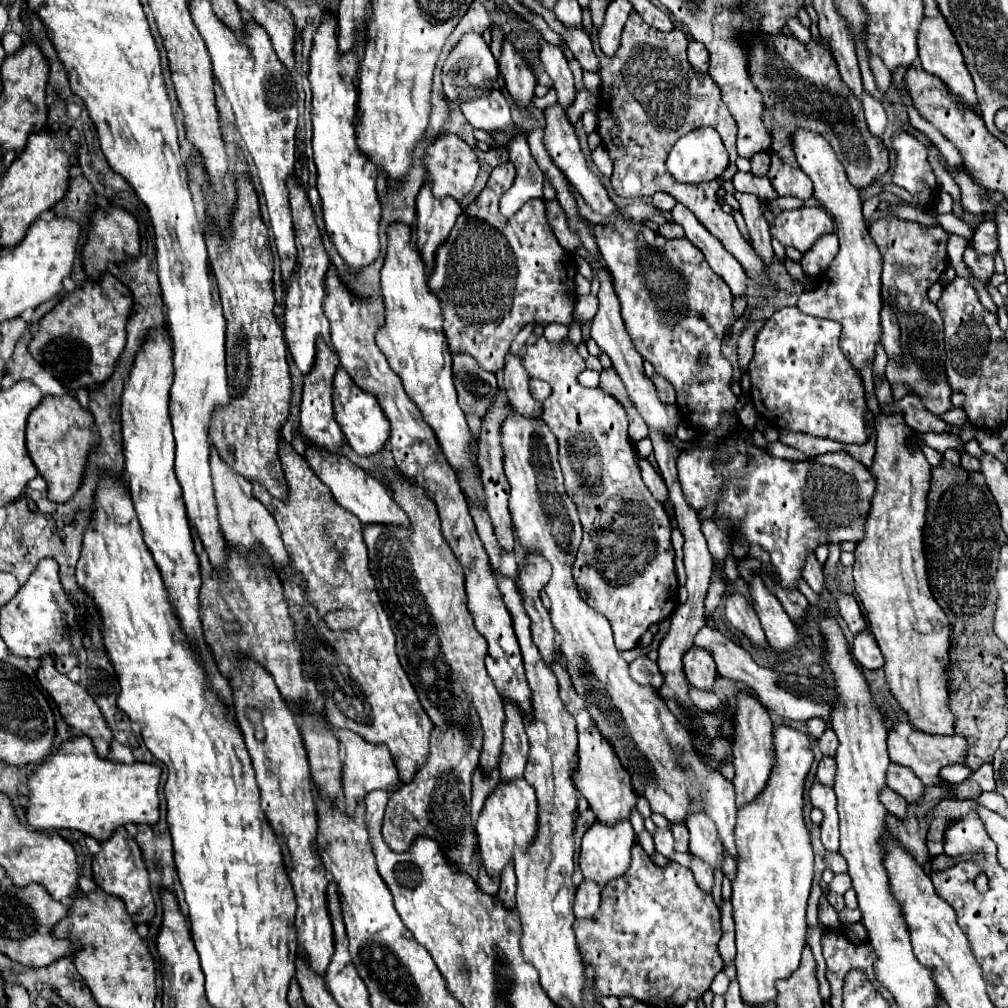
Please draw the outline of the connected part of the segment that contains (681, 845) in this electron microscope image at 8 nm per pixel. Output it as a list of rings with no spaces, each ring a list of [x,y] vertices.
[[[674,824],[672,834],[674,834],[674,840],[676,840],[676,844],[674,844],[676,852],[688,852],[688,836],[690,836],[688,828],[682,826],[682,824]]]

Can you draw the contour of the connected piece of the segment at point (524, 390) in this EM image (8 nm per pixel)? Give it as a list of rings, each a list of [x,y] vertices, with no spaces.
[[[518,354],[506,356],[506,366],[504,366],[504,386],[508,388],[508,398],[516,406],[516,410],[524,416],[540,416],[542,406],[536,402],[530,392],[528,392],[528,382],[530,376],[522,364],[522,358]]]

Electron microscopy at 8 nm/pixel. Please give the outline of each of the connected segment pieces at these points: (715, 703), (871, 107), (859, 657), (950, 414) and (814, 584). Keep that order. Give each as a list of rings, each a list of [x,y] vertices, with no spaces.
[[[690,686],[690,692],[692,692],[692,700],[698,708],[708,710],[708,712],[720,708],[720,698],[712,690],[696,690]]]
[[[864,92],[862,94],[862,106],[864,106],[864,112],[866,112],[866,122],[868,122],[870,132],[878,140],[882,140],[884,130],[886,130],[886,112],[884,112],[882,104]]]
[[[868,630],[856,634],[856,638],[852,642],[852,656],[856,658],[856,662],[862,668],[868,668],[868,670],[876,670],[876,668],[884,666],[882,652],[880,652],[874,636]]]
[[[954,408],[940,416],[948,425],[955,425],[961,428],[967,421],[967,415],[963,408]]]
[[[810,554],[806,558],[806,564],[804,564],[804,570],[802,570],[802,576],[804,580],[808,582],[808,586],[814,590],[814,592],[822,592],[824,590],[824,574],[822,574],[822,564],[816,560],[814,554]]]

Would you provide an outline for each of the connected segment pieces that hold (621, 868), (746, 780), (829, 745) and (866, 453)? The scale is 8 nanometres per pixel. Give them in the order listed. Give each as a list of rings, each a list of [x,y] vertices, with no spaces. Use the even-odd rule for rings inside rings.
[[[622,820],[616,826],[604,826],[600,822],[592,824],[590,830],[582,838],[582,852],[580,852],[580,870],[586,880],[592,880],[600,886],[608,884],[616,876],[624,876],[630,864],[630,850],[634,846],[634,830],[628,820]]]
[[[740,694],[738,696],[738,706],[736,706],[736,736],[734,736],[734,768],[736,768],[736,776],[732,780],[732,784],[736,786],[736,804],[738,808],[750,804],[752,800],[756,800],[756,796],[760,796],[760,792],[764,792],[772,770],[774,770],[774,740],[772,740],[772,722],[768,716],[768,710],[754,700],[752,696]]]
[[[826,728],[826,730],[824,730],[824,734],[822,734],[820,740],[818,740],[818,746],[820,746],[822,754],[834,756],[834,752],[836,752],[836,748],[838,748],[838,740],[836,740],[836,734],[832,732],[832,728]]]
[[[868,410],[867,419],[870,422],[872,432],[868,442],[866,442],[866,444],[862,444],[862,446],[846,446],[846,448],[844,448],[844,450],[846,450],[848,454],[852,454],[854,458],[862,460],[862,464],[864,464],[864,466],[868,466],[868,468],[874,464],[874,452],[876,452],[876,430],[872,417],[872,413]]]

